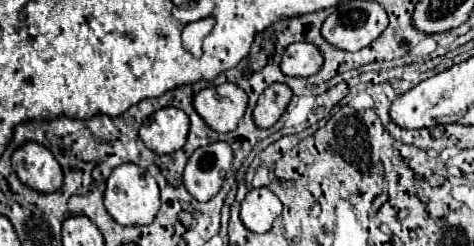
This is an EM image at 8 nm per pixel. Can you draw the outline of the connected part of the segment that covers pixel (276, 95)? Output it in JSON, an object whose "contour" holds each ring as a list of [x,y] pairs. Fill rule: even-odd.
{"contour":[[[273,83],[273,85],[269,85],[261,93],[261,97],[257,101],[257,107],[253,111],[255,125],[263,127],[263,129],[275,125],[277,119],[285,113],[291,97],[293,97],[293,91],[285,83]]]}

